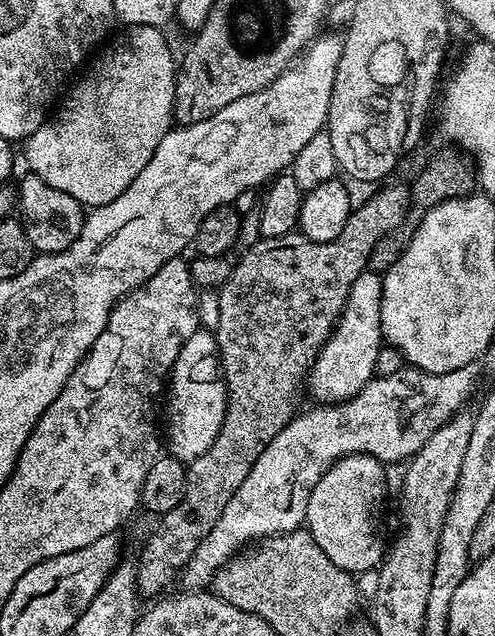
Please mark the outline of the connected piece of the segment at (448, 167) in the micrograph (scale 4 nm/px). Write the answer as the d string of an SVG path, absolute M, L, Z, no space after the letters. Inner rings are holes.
M455 146L443 147L447 148L441 149L440 152L424 166L423 173L416 178L415 184L413 183L411 209L408 211L407 219L403 220L401 224L393 230L389 230L387 234L382 235L377 241L377 246L373 246L373 250L367 259L367 266L370 271L382 274L393 267L397 262L397 258L401 258L401 254L405 254L405 246L409 246L409 242L415 233L416 224L423 221L423 214L430 208L446 200L451 200L455 196L469 196L476 191L477 169L470 155Z

